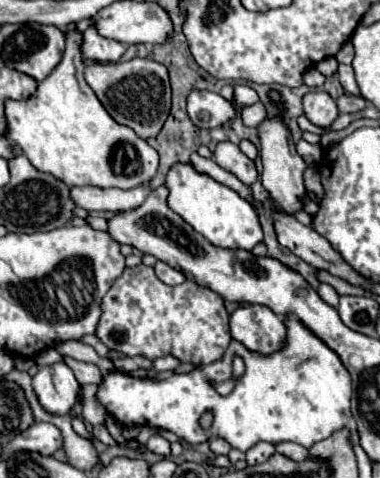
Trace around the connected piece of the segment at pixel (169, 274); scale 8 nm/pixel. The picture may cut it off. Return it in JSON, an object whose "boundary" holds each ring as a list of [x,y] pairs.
{"boundary":[[[161,260],[155,264],[155,274],[157,274],[159,280],[163,280],[165,284],[171,284],[171,286],[185,282],[185,276],[183,276],[181,270],[175,270],[175,268],[171,268],[169,264],[165,264]]]}

